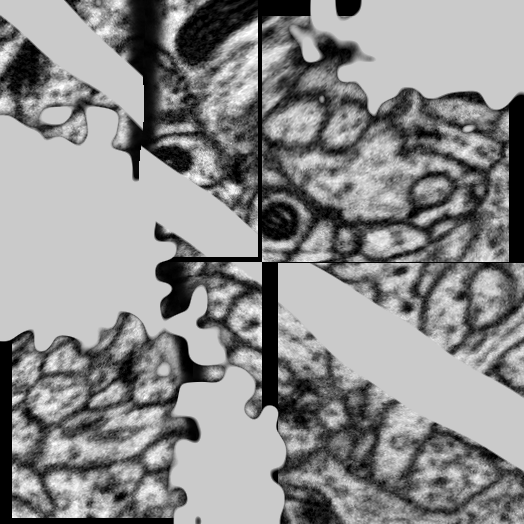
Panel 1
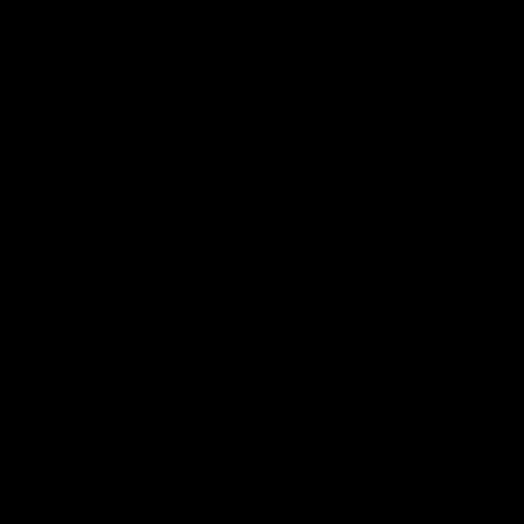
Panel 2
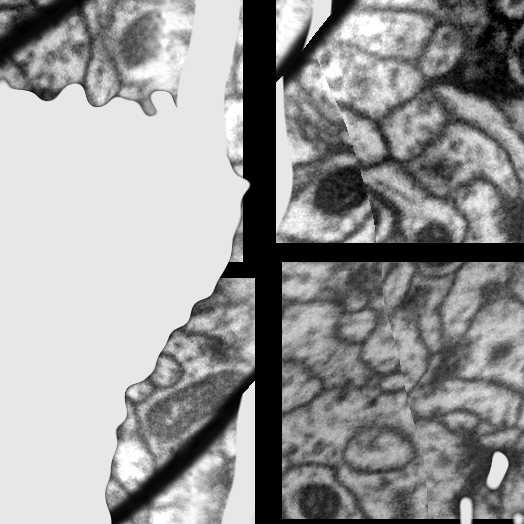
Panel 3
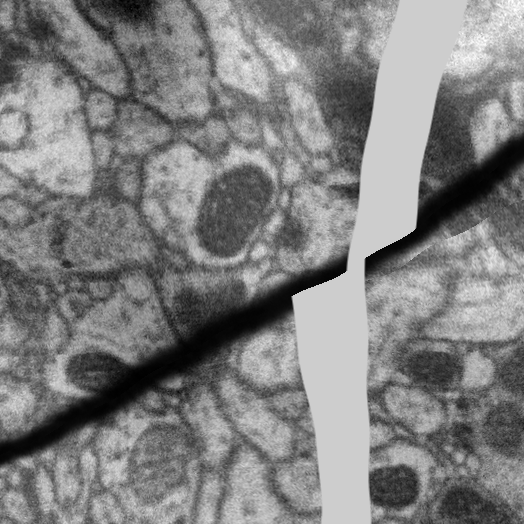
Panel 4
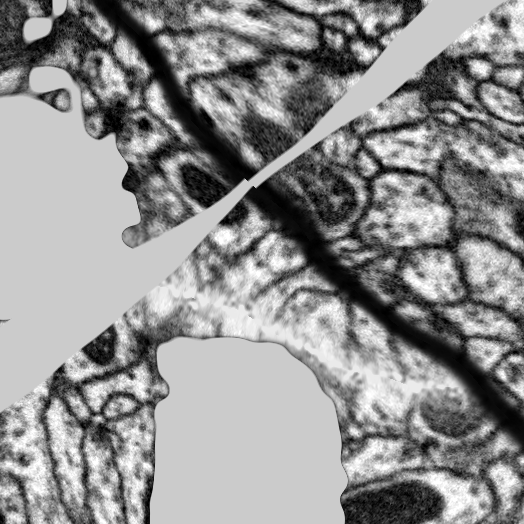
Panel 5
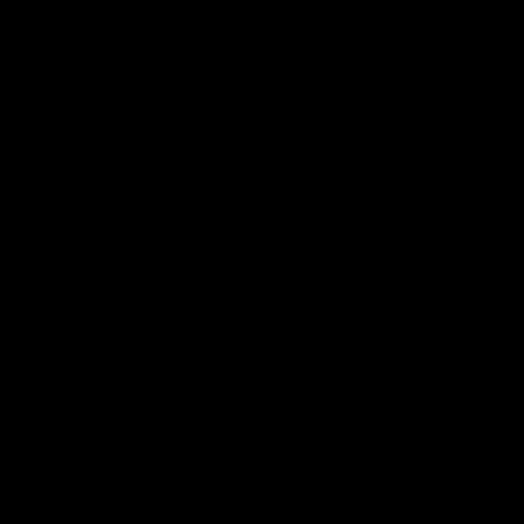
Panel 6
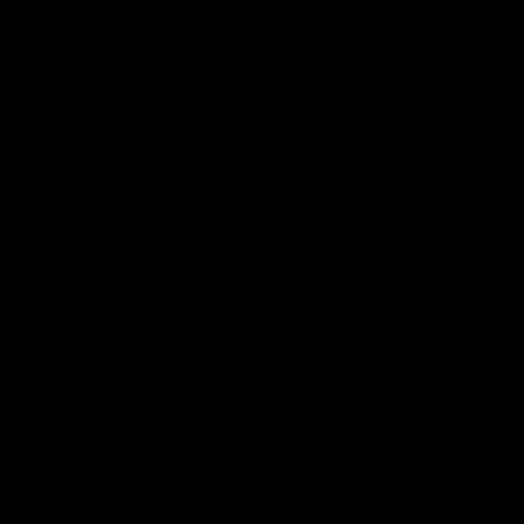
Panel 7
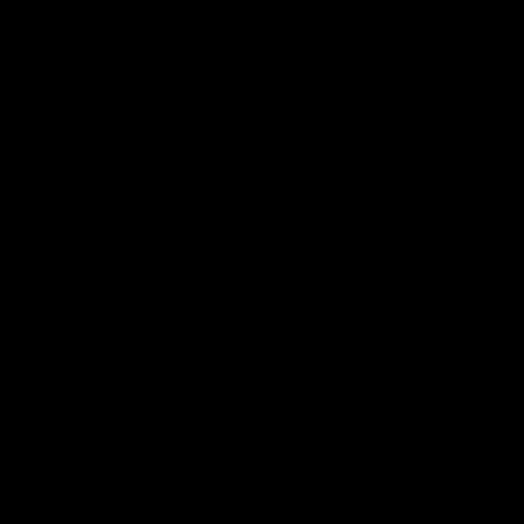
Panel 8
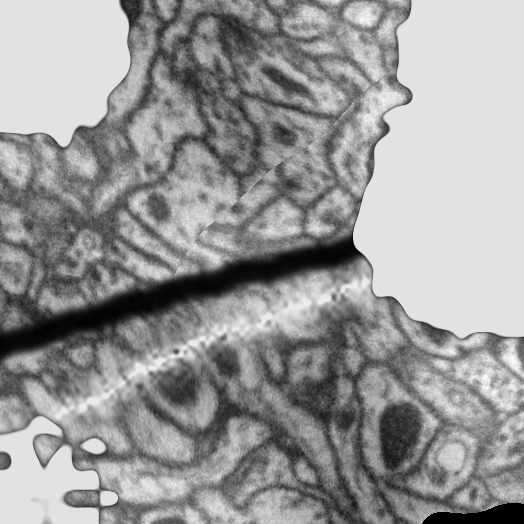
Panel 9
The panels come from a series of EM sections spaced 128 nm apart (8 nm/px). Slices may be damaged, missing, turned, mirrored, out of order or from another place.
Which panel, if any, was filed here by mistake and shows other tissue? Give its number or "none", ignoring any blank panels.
4

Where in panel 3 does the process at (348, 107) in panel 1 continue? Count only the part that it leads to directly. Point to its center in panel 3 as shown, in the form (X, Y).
(405, 134)

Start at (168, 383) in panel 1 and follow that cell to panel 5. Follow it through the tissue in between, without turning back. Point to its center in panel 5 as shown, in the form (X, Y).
(319, 324)

